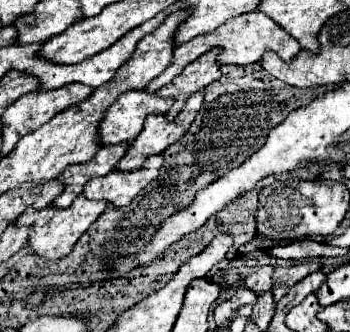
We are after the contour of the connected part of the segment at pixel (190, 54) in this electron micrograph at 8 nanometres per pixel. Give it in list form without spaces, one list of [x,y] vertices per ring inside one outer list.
[[[251,11],[251,13],[243,13],[235,19],[229,19],[229,23],[217,27],[213,33],[203,33],[201,37],[195,37],[193,41],[187,41],[183,45],[177,45],[173,49],[173,63],[153,81],[149,81],[149,85],[145,87],[145,91],[155,93],[157,89],[161,89],[163,85],[167,85],[173,77],[177,77],[189,63],[193,63],[199,55],[203,55],[209,49],[221,49],[221,53],[217,55],[217,63],[221,65],[249,65],[249,63],[257,63],[261,59],[261,55],[265,51],[275,51],[281,59],[291,61],[299,51],[299,43],[295,37],[291,37],[289,33],[285,33],[285,29],[281,29],[271,17],[267,17],[261,11]]]

